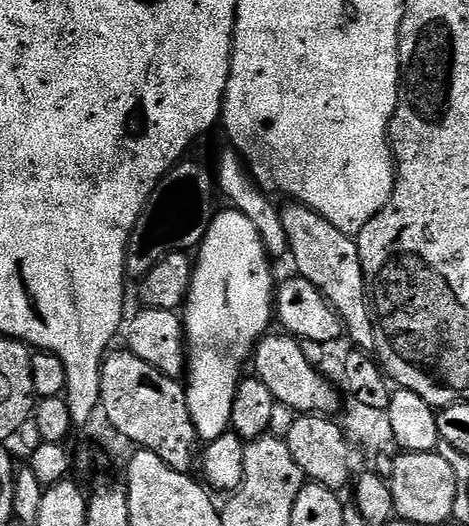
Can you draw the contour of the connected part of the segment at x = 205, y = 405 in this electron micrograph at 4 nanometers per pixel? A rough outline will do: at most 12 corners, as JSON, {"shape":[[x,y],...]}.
{"shape":[[240,211],[201,232],[184,304],[199,440],[276,315],[276,278]]}

